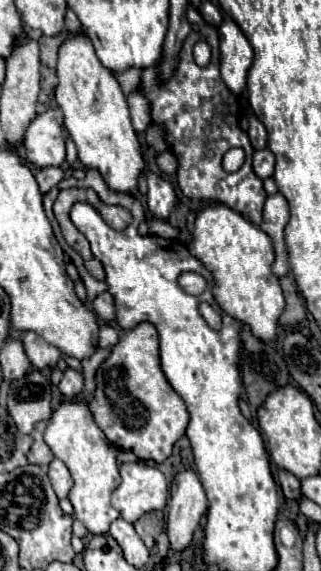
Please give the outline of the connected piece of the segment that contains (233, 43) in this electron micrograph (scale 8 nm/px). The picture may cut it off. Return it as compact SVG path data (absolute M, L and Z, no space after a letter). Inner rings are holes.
M230 18L218 28L220 34L220 72L232 94L240 94L246 88L246 74L252 66L252 46Z

